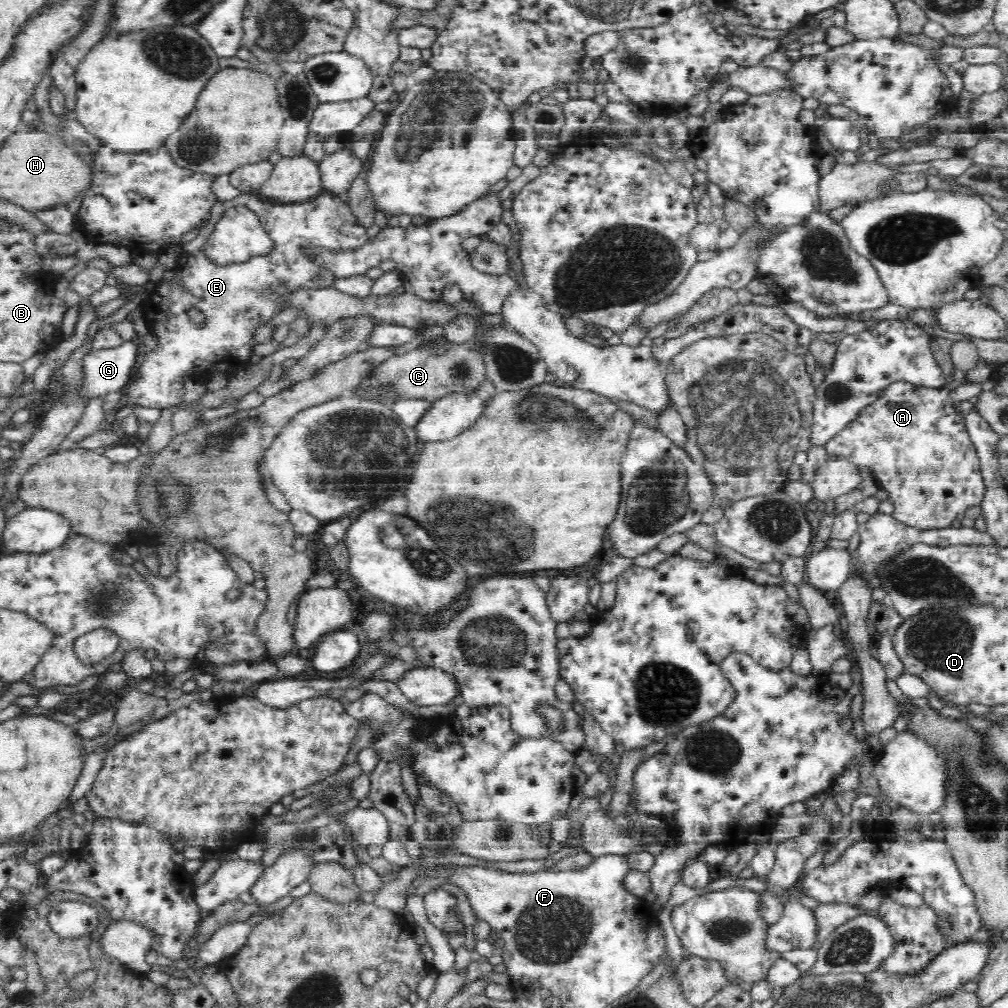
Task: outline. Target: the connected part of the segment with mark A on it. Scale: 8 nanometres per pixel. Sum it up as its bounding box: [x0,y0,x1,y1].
[825,381,987,530]

